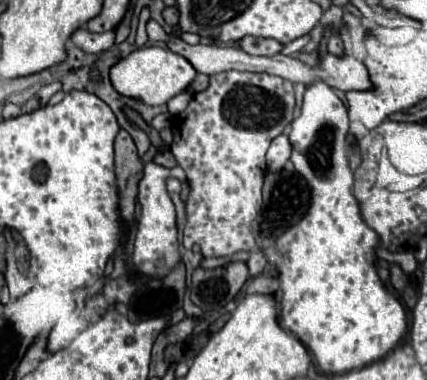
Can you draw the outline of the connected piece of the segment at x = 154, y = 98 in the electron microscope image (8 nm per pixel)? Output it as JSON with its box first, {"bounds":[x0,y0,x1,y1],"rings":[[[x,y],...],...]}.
{"bounds":[110,46,198,106],"rings":[[[146,46],[146,48],[134,50],[116,66],[112,66],[110,80],[120,94],[138,98],[150,106],[158,106],[186,92],[186,88],[194,82],[196,74],[198,72],[194,70],[194,66],[190,66],[190,62],[186,62],[186,58],[182,58],[180,54],[174,54],[172,50],[160,48],[160,46]]]}

